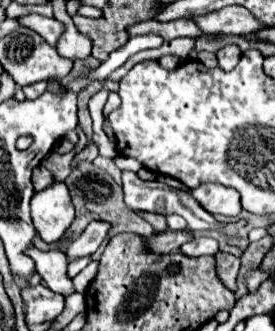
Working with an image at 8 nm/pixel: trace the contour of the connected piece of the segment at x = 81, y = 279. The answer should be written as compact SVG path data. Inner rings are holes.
M91 262L87 268L83 268L77 276L75 276L75 288L77 292L85 292L85 288L93 282L93 278L97 276L97 268L99 268L99 262Z

